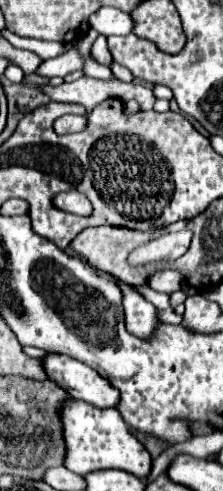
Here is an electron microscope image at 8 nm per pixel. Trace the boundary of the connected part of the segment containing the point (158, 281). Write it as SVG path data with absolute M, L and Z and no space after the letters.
M160 270L160 272L152 272L146 278L146 282L156 292L176 292L180 290L184 276L180 276L180 272L176 270Z

